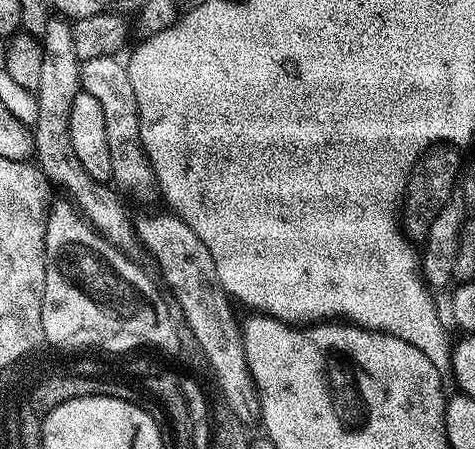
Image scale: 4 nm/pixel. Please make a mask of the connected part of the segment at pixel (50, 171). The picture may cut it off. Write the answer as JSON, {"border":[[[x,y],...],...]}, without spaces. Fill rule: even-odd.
{"border":[[[55,16],[50,19],[48,27],[45,28],[45,32],[41,37],[41,41],[43,43],[43,55],[41,56],[41,84],[39,85],[37,91],[37,97],[39,99],[39,106],[40,106],[40,115],[37,118],[35,124],[33,125],[33,133],[35,135],[35,152],[33,158],[34,161],[37,163],[39,169],[42,170],[43,175],[45,175],[45,177],[47,177],[47,179],[49,179],[52,184],[58,187],[58,189],[60,186],[61,189],[67,190],[68,195],[66,194],[66,197],[70,199],[75,209],[78,210],[79,213],[83,215],[84,219],[90,222],[91,225],[94,226],[95,229],[98,230],[99,233],[103,235],[103,239],[106,240],[107,242],[111,242],[112,244],[114,244],[115,247],[118,248],[118,250],[123,251],[124,254],[131,256],[136,253],[134,251],[135,249],[137,248],[140,249],[141,241],[137,233],[136,223],[133,221],[133,218],[131,222],[131,214],[129,211],[127,211],[126,204],[123,203],[121,199],[119,199],[119,197],[121,197],[120,191],[118,189],[112,188],[110,185],[108,185],[108,183],[98,182],[93,178],[93,176],[89,176],[89,172],[85,172],[85,168],[81,168],[81,160],[77,160],[77,152],[73,152],[73,140],[69,136],[69,112],[73,112],[73,100],[77,100],[77,96],[79,95],[81,89],[79,85],[79,67],[81,65],[81,61],[77,56],[77,52],[74,51],[73,32],[71,29],[72,29],[72,23],[70,21],[64,20],[62,17],[59,16]]]}

